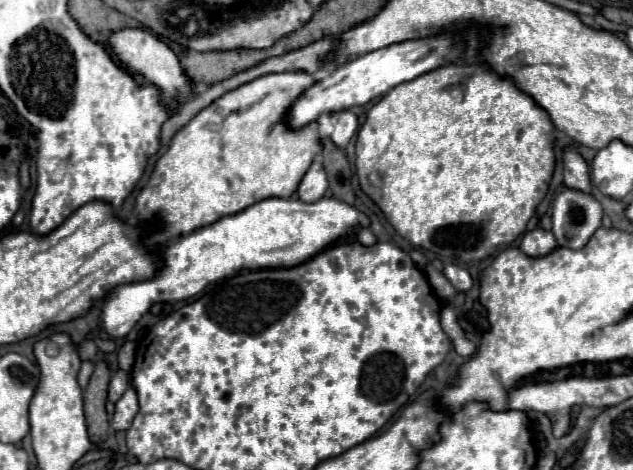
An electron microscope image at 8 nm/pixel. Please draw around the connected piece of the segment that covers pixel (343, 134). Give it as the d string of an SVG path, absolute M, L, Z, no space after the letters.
M351 111L345 113L333 113L331 117L333 123L333 133L331 133L331 141L335 143L335 147L345 149L345 145L349 143L349 139L355 135L357 131L357 117Z

